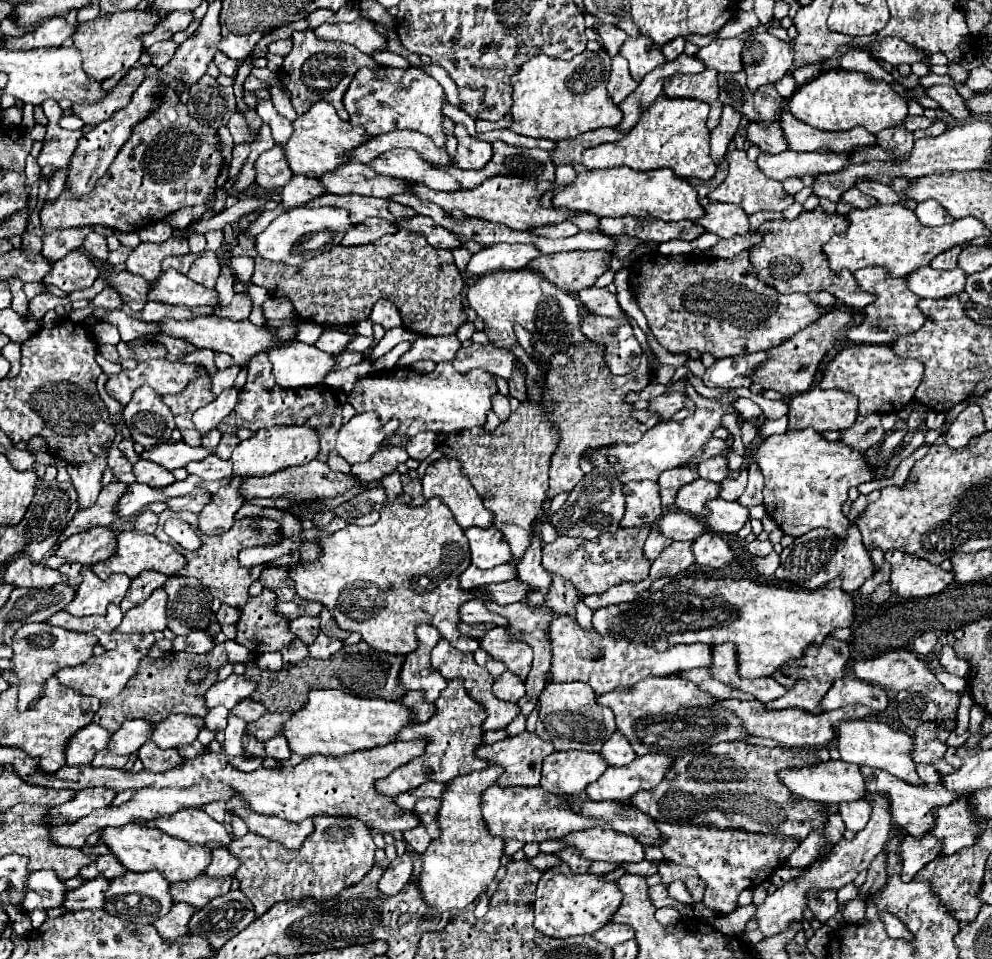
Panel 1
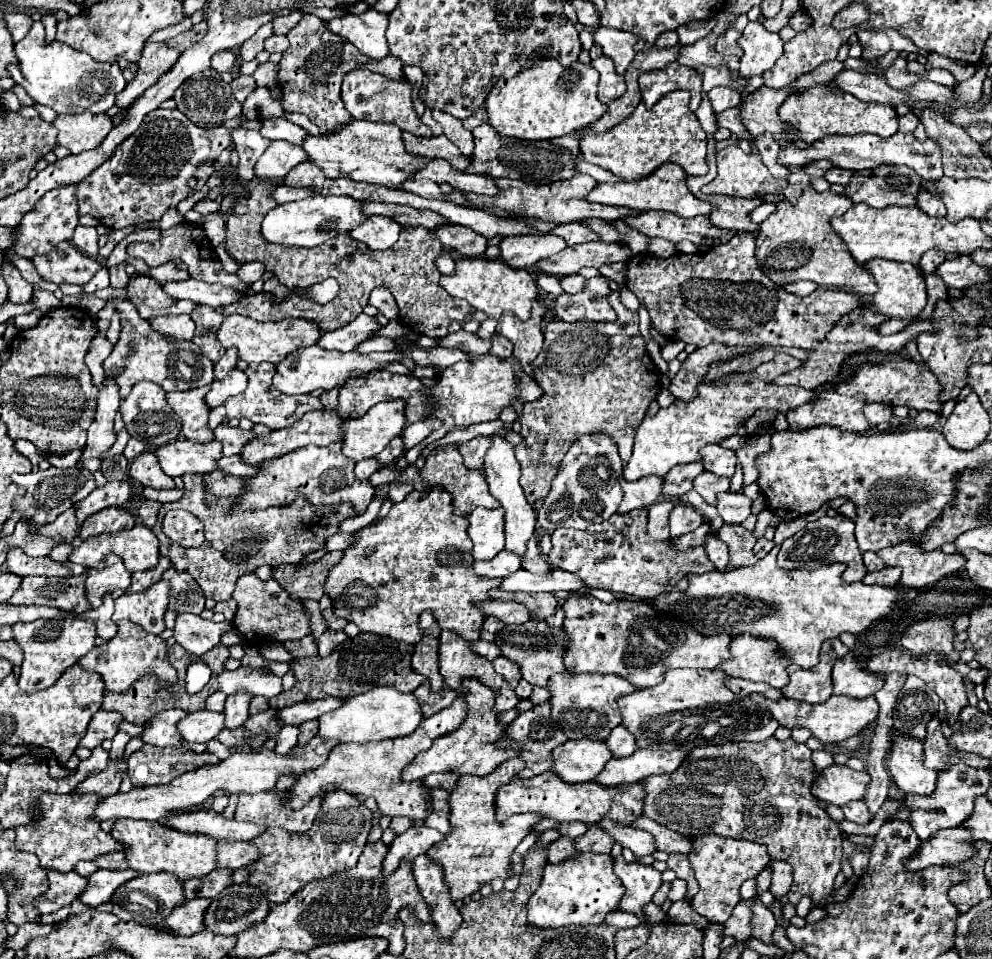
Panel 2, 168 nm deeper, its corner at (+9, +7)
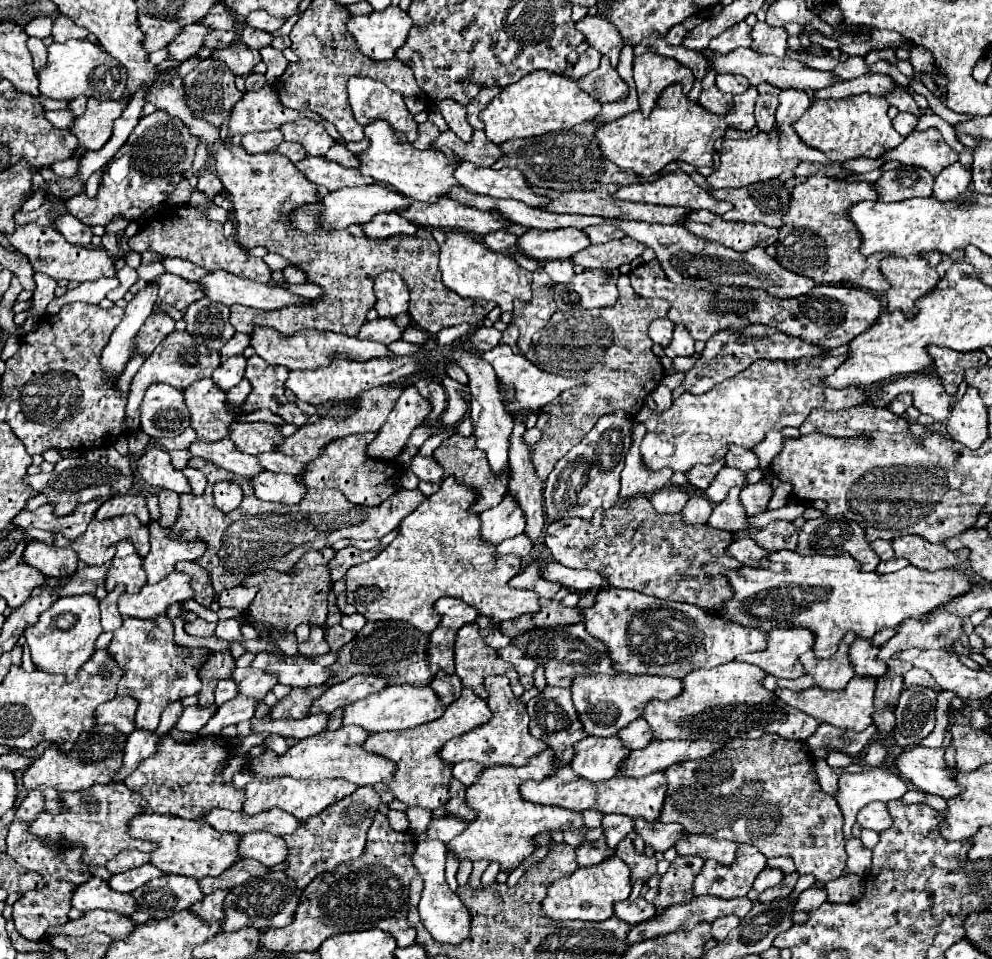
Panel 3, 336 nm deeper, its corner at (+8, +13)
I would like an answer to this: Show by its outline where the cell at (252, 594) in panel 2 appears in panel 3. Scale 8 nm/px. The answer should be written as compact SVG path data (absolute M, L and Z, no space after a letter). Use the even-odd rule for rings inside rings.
M325 547L321 551L309 551L301 561L295 565L295 575L279 573L275 569L265 569L261 573L255 573L253 577L247 577L241 585L243 587L257 587L257 595L253 603L247 609L247 615L263 623L265 627L271 627L279 633L293 633L297 625L323 625L327 617L327 591L329 587L329 569L327 563L335 551L331 547Z

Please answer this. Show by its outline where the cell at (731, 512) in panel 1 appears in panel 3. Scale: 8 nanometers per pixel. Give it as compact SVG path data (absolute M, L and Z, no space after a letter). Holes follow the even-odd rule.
M755 483L755 485L747 485L745 489L741 489L739 501L747 515L755 515L767 507L767 501L771 499L771 495L773 493L771 493L769 483Z

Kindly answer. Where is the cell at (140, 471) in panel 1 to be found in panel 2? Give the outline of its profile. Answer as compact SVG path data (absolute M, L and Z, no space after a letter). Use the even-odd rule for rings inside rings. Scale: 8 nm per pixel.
M146 451L142 455L138 455L132 463L130 463L130 469L128 469L130 477L144 485L144 487L154 487L154 489L174 489L174 481L172 477L164 475L158 459L156 459L156 453L154 451Z

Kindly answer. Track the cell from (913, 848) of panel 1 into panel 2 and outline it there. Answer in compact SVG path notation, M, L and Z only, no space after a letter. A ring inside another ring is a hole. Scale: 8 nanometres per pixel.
M966 827L940 831L932 843L922 843L920 855L906 861L908 869L926 869L930 865L954 865L964 863L976 855L972 847L974 839Z

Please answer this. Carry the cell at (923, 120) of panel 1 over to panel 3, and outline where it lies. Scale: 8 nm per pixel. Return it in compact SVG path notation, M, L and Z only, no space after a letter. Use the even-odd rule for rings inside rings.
M899 113L895 119L893 119L893 127L905 137L909 135L917 125L917 117L911 115L911 113Z

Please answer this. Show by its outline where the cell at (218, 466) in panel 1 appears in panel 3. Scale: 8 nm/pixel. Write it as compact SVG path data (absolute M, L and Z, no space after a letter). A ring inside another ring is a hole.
M261 453L257 455L259 463L263 469L267 471L275 471L275 473L291 473L291 475L297 475L299 471L303 471L303 463L297 463L293 461L291 457L285 457L283 453Z

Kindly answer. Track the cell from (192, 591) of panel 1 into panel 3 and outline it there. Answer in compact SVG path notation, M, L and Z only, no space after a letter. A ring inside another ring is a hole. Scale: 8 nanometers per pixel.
M177 563L175 565L177 571L185 573L191 577L191 585L195 589L195 601L203 607L209 607L213 603L213 597L215 597L215 591L211 587L211 581L207 577L207 573L197 565L197 563Z

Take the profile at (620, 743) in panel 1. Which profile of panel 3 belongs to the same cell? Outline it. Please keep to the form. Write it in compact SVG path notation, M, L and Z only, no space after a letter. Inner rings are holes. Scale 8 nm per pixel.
M645 719L631 721L625 729L621 729L621 733L617 733L617 737L623 741L627 749L643 749L653 741L651 729Z

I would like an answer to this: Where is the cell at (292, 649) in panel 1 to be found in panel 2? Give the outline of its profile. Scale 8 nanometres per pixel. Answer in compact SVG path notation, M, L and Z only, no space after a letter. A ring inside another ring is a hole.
M306 635L298 641L288 641L284 643L284 647L290 651L292 657L310 657L310 655L318 655L318 647L312 635Z

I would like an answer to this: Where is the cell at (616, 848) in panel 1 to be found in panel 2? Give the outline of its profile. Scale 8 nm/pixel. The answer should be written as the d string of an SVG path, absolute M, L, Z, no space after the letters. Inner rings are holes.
M602 819L598 825L606 827L608 833L616 839L616 843L620 843L622 847L628 847L636 857L646 857L656 851L654 837L642 829L636 829L630 825L620 825L612 819Z

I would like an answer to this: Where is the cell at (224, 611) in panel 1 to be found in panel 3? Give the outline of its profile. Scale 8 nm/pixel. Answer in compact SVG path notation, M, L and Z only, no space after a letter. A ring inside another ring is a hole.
M233 587L233 589L229 589L229 591L223 591L221 595L219 595L219 599L217 599L217 603L219 603L219 607L233 607L233 609L237 609L237 611L247 611L247 607L249 607L249 603L253 601L253 597L255 597L255 593L257 593L257 589L249 589L249 587Z

